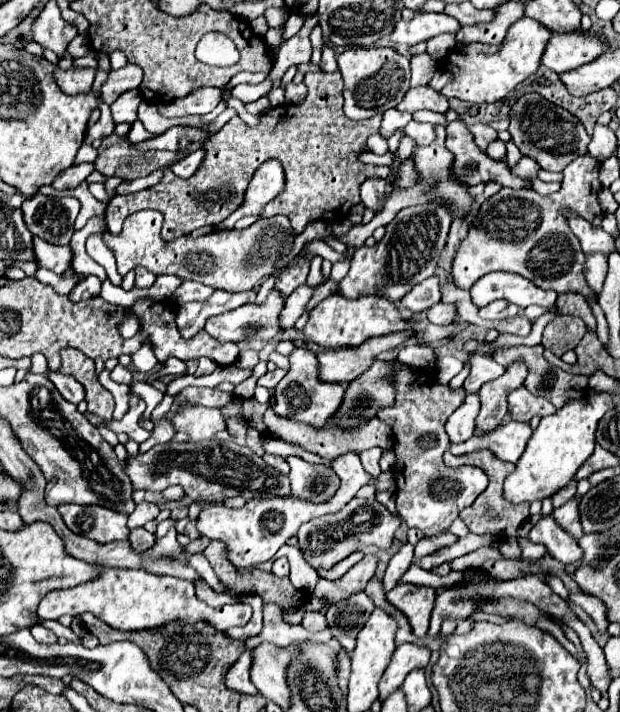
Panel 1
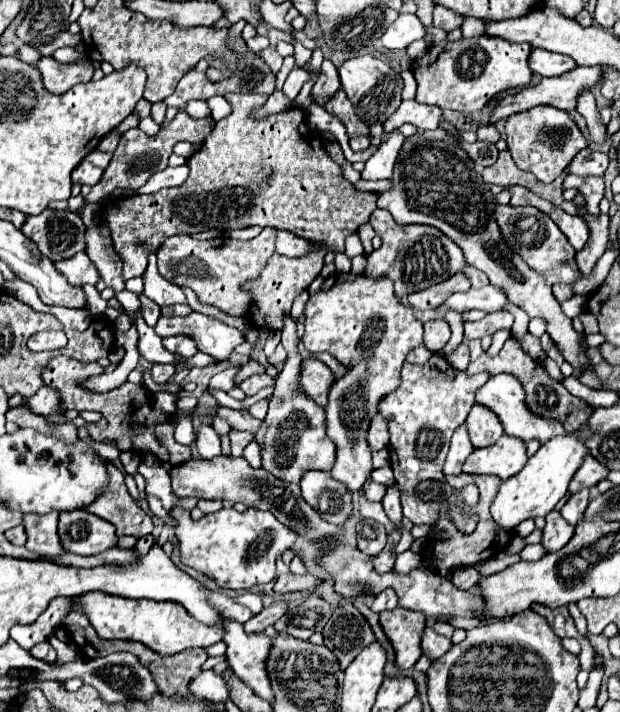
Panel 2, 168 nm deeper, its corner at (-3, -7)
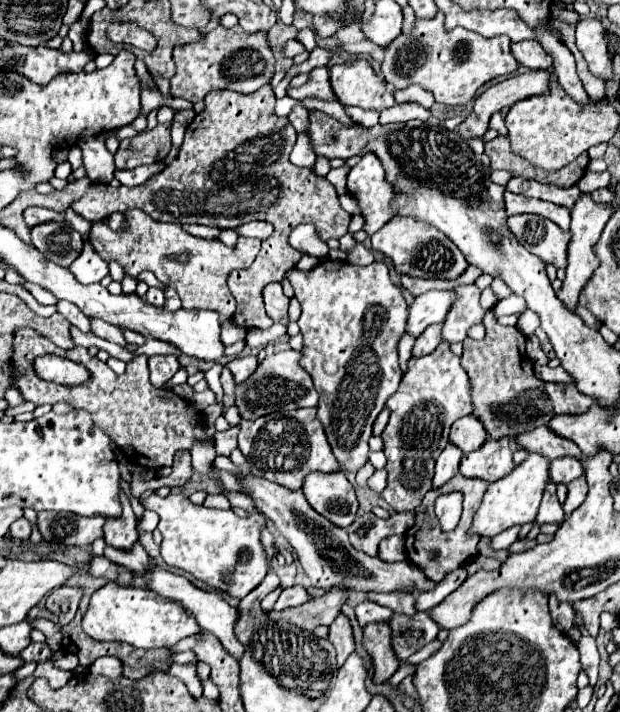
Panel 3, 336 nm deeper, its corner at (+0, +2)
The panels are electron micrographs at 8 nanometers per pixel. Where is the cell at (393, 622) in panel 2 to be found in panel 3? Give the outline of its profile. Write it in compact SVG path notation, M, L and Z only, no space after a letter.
M370 624L370 628L364 628L362 646L372 658L372 666L374 666L372 680L376 684L386 682L398 670L398 662L394 660L394 652L390 648L390 626Z

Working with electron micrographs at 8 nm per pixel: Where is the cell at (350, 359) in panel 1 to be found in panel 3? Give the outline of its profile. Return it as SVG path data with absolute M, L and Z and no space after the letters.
M286 350L266 356L248 380L236 384L234 406L238 408L242 420L256 420L260 416L268 416L274 412L288 412L318 404L318 394L314 392L310 374L304 368L298 368L298 356L300 352L296 350Z

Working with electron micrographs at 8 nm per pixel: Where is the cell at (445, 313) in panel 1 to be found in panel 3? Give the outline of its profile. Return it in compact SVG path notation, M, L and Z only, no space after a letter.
M432 324L430 328L426 328L426 332L422 332L422 336L416 340L416 344L412 348L414 358L428 356L436 350L436 346L440 344L440 328L442 328L442 324Z

